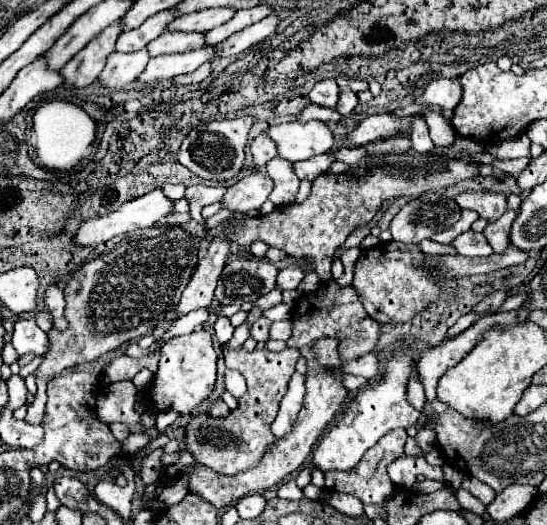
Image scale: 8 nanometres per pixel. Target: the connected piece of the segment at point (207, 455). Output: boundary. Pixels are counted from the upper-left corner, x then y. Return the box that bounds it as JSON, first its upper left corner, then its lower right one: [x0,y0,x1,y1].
[185,348,299,476]

